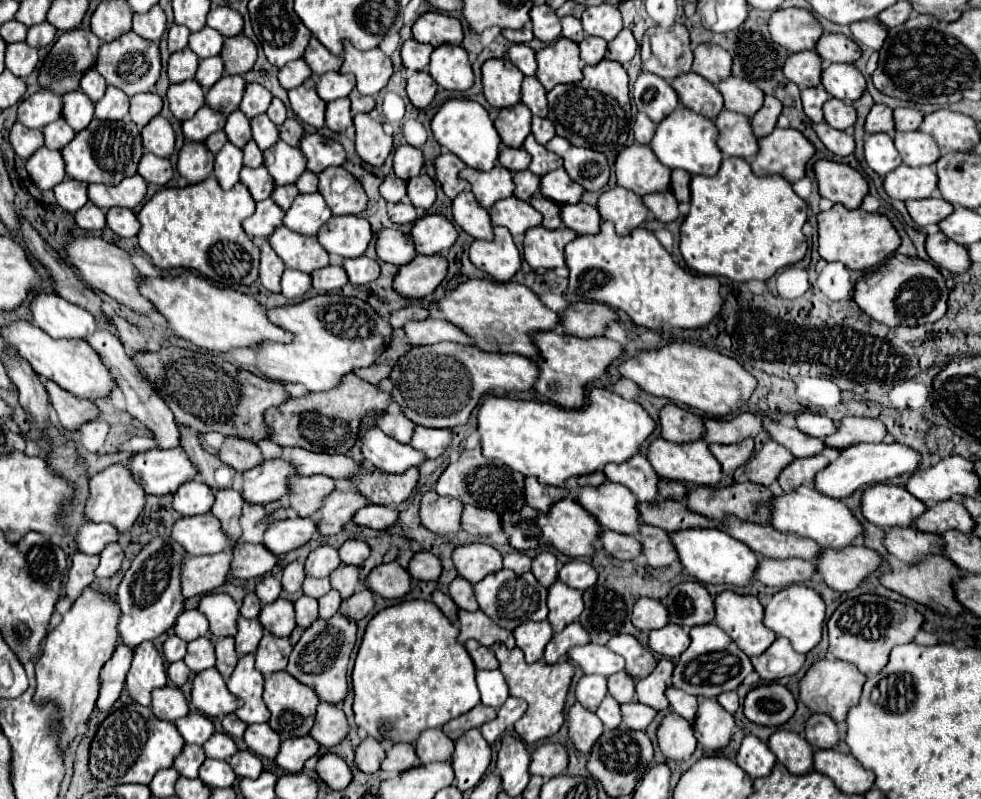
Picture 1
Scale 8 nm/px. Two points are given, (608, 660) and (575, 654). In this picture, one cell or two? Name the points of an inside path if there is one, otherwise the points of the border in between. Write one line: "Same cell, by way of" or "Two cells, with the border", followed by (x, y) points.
Same cell, by way of (592, 649)

